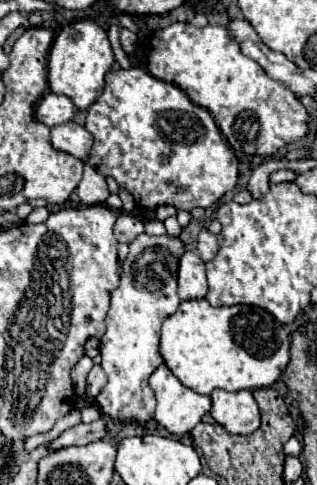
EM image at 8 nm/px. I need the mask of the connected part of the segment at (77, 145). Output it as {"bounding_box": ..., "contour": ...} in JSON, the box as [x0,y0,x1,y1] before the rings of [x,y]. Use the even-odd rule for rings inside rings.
{"bounding_box":[51,121,91,159],"contour":[[[75,121],[51,127],[51,145],[57,151],[65,151],[77,159],[83,159],[91,151],[91,135],[87,129]]]}

